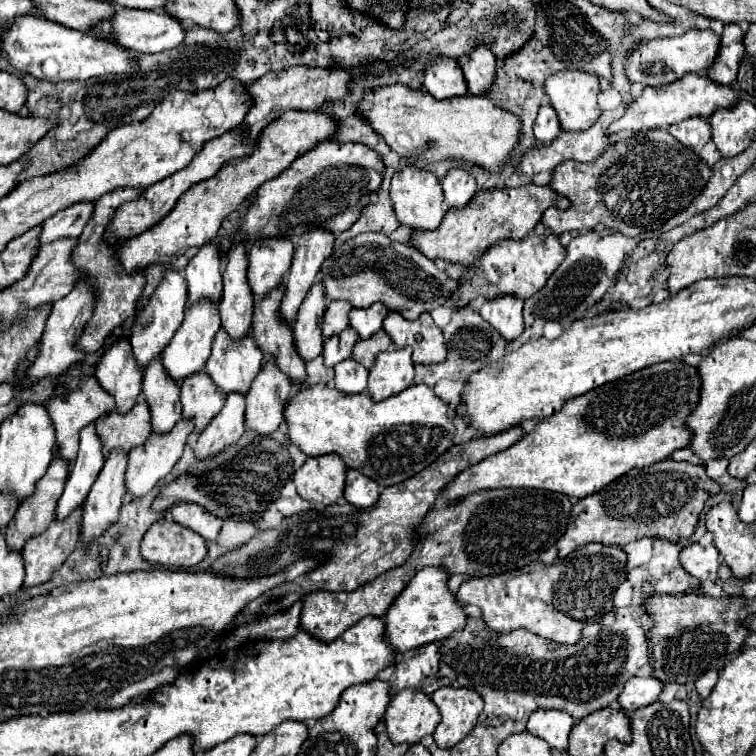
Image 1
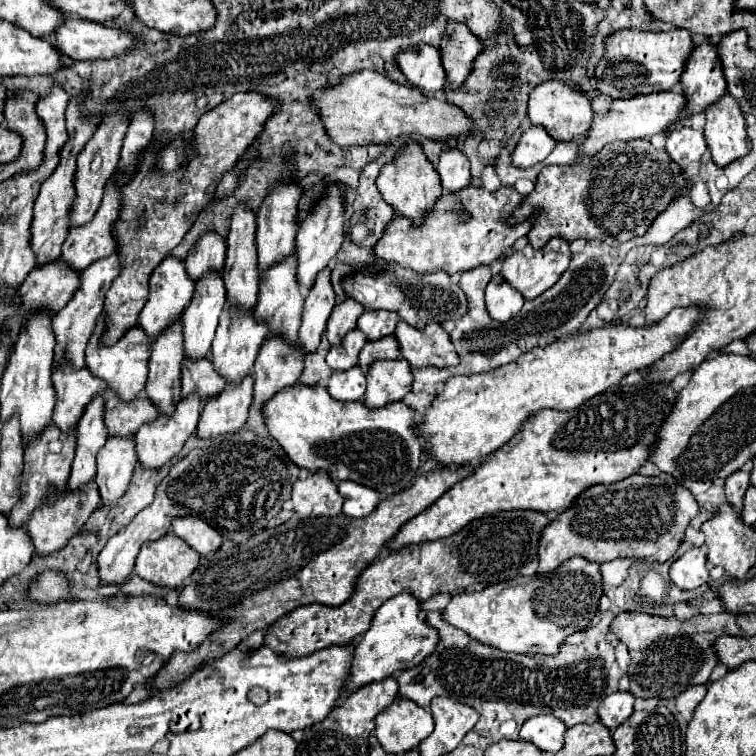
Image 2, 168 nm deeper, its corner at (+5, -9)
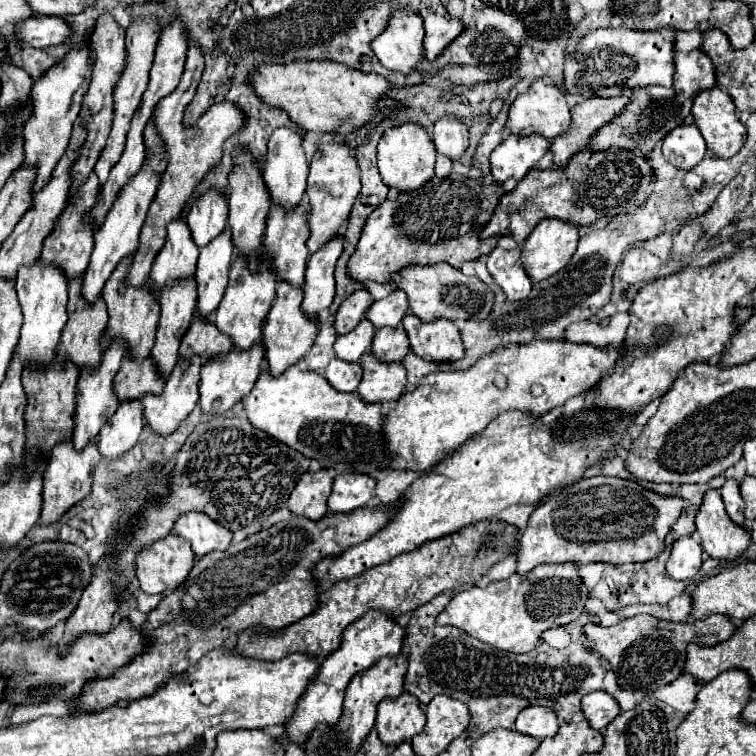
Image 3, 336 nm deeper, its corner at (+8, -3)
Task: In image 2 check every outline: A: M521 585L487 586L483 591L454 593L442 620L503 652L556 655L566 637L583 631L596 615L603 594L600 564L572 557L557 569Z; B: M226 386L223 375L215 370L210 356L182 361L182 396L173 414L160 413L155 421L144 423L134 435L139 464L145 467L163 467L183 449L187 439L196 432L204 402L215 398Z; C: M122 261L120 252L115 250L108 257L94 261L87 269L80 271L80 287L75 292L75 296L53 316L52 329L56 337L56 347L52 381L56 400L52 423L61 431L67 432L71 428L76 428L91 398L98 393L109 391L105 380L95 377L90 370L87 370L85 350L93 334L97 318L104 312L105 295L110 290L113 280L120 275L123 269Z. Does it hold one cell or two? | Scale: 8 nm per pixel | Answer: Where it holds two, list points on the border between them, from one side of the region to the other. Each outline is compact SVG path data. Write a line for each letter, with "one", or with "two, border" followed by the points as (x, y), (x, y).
A: one
B: two, border (182, 395), (196, 391), (203, 402)
C: two, border (54, 366), (63, 362), (69, 363), (74, 368), (85, 366)

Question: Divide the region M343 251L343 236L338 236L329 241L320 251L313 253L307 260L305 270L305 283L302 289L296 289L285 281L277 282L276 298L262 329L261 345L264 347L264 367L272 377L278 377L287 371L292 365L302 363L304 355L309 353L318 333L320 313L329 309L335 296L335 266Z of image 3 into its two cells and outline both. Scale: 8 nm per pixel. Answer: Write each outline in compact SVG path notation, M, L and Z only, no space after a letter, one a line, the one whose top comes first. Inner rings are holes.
M343 236L329 241L307 260L305 283L302 288L302 314L310 321L319 320L320 313L329 309L335 296L335 266L343 251Z
M282 281L277 282L276 293L274 303L266 316L261 336L261 345L264 347L264 367L270 372L272 377L278 377L279 375L285 373L285 371L287 371L289 367L292 367L292 365L302 363L304 355L309 353L314 340L316 340L319 325L319 320L310 321L310 319L302 314L302 289L296 289L296 287L292 287L292 285L289 285L289 283Z

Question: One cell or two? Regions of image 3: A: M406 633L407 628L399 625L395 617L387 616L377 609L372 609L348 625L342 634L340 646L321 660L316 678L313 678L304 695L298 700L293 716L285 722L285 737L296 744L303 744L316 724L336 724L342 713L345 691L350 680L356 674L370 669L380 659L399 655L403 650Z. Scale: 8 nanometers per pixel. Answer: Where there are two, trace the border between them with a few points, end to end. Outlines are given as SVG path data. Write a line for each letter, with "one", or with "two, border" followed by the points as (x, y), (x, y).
A: one

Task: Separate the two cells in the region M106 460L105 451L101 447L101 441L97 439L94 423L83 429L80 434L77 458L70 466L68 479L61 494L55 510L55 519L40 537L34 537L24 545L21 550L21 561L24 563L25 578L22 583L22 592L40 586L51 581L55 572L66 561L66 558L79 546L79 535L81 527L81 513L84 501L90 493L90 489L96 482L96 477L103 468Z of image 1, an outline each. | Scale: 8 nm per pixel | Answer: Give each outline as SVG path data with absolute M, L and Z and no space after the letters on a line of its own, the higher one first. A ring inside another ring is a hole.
M94 423L80 434L77 458L70 466L68 479L55 510L55 520L67 521L75 510L83 507L90 489L106 460L101 441L97 439Z
M83 507L75 510L75 513L72 513L67 521L58 522L54 519L54 522L48 526L43 534L40 534L40 537L34 537L27 545L24 545L24 549L21 550L21 561L23 561L25 569L22 592L33 586L40 586L45 584L45 582L51 581L51 578L53 578L55 572L64 564L66 558L79 546L82 511Z

